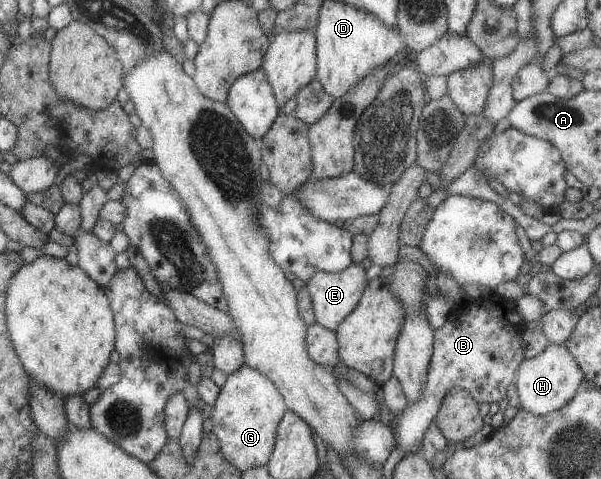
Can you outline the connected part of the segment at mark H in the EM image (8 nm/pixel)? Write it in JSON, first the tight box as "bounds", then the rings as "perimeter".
{"bounds":[514,344,584,415],"perimeter":[[[548,344],[532,358],[524,358],[519,365],[514,385],[520,409],[536,415],[546,415],[566,405],[577,394],[584,374],[564,344]]]}

